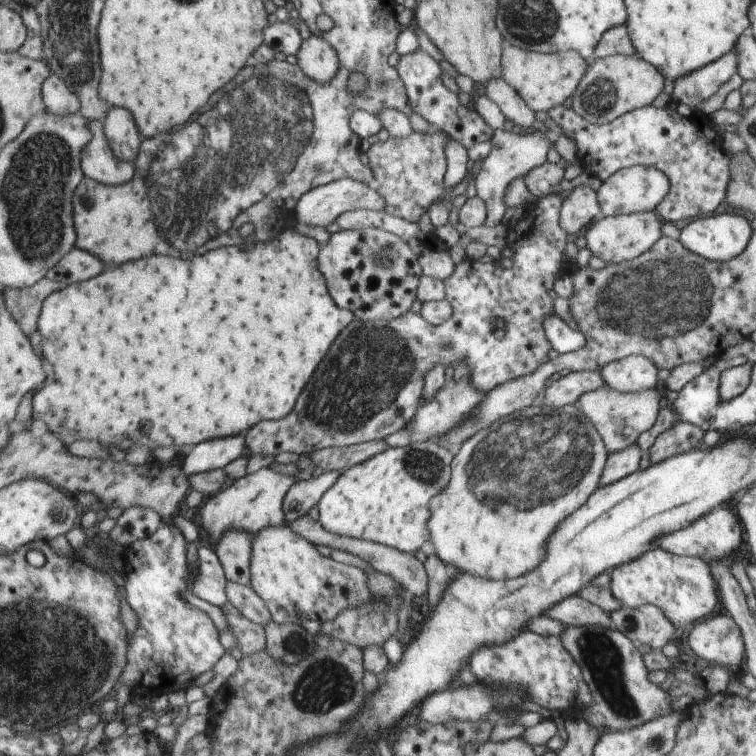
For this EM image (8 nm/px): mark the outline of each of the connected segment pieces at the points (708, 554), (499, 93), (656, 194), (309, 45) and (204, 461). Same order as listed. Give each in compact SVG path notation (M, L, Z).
M722 506L720 509L714 510L713 513L706 514L700 521L694 522L693 525L686 526L684 530L678 530L676 534L670 534L670 538L666 538L661 542L662 550L668 550L672 554L696 557L705 559L710 562L712 558L714 560L724 561L722 556L730 554L732 550L736 550L740 546L740 534L742 534L742 528L738 524L738 520L734 518L734 514L726 507Z
M494 78L488 82L485 87L485 95L500 108L505 118L508 118L515 126L530 128L536 120L535 112L503 78Z
M640 164L612 173L597 190L597 199L603 217L650 212L665 200L671 188L672 182L668 175L657 167Z
M312 35L302 41L298 55L302 70L314 82L328 83L338 72L339 60L334 47L319 35Z
M246 433L200 443L187 455L184 472L186 476L192 476L218 469L224 470L228 464L242 458L248 448Z

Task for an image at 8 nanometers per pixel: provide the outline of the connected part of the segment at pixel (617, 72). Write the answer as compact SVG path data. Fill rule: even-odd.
M616 54L597 58L586 73L586 82L578 86L578 94L574 94L572 98L572 107L588 122L596 125L608 124L634 108L650 106L654 98L662 92L662 86L664 78L661 71L638 54Z

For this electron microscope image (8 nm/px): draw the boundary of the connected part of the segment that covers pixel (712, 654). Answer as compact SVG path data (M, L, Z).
M722 610L706 619L703 623L698 622L688 634L688 646L692 648L700 658L728 668L738 668L738 664L744 660L744 644L740 636L740 628L736 626L737 621L730 616L722 616Z

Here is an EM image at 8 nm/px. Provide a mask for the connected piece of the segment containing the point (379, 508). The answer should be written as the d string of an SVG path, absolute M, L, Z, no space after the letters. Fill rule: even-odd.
M431 440L390 447L341 473L334 486L319 498L319 522L332 534L384 544L414 555L431 537L432 499L449 485L454 457L446 447Z

